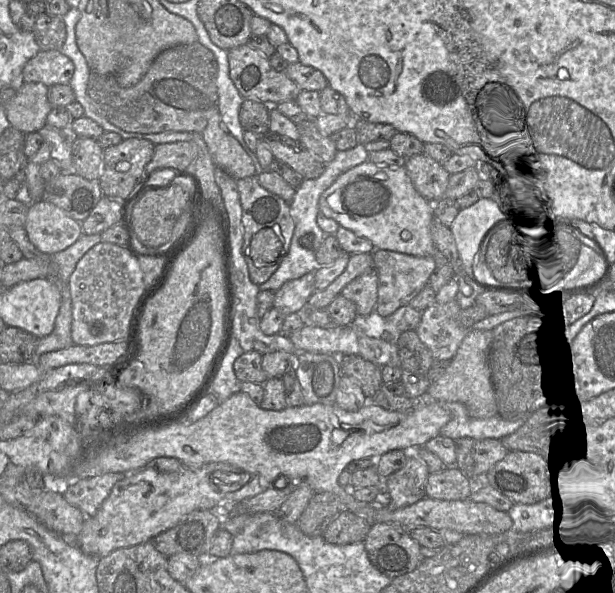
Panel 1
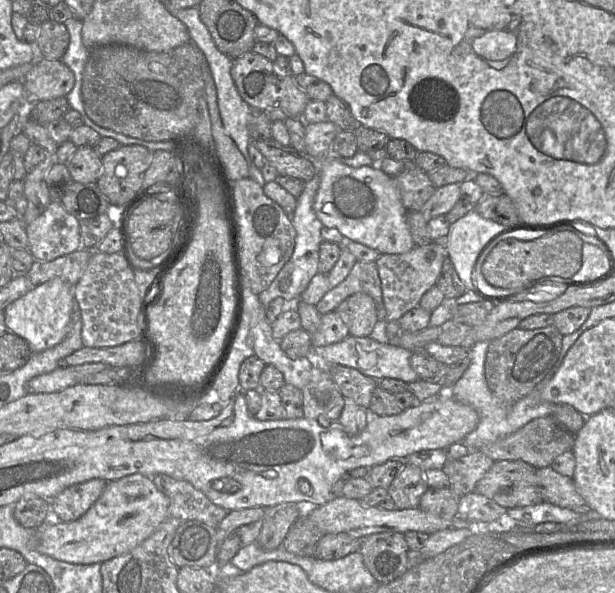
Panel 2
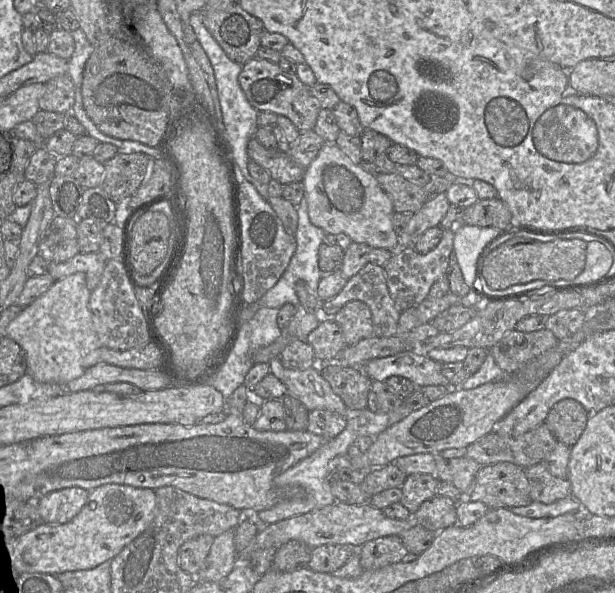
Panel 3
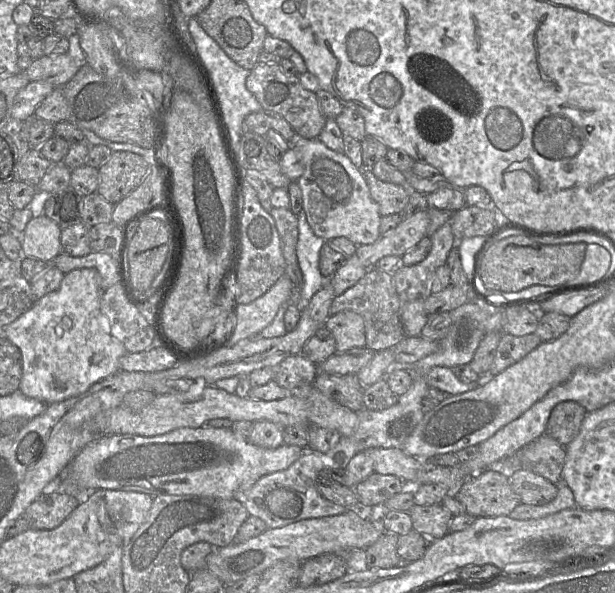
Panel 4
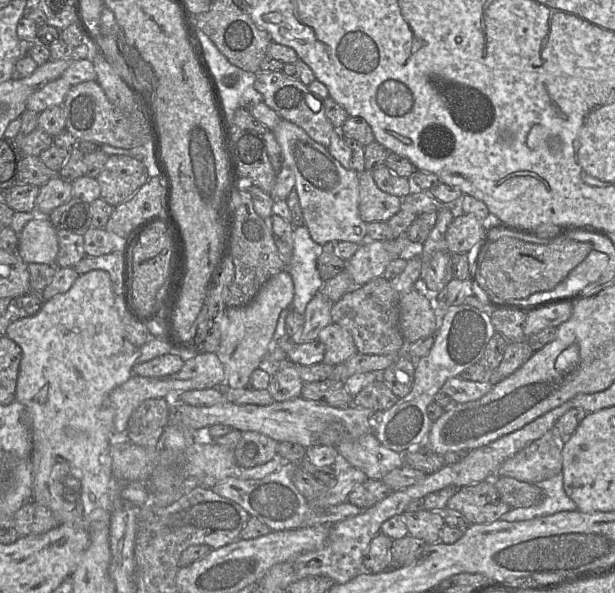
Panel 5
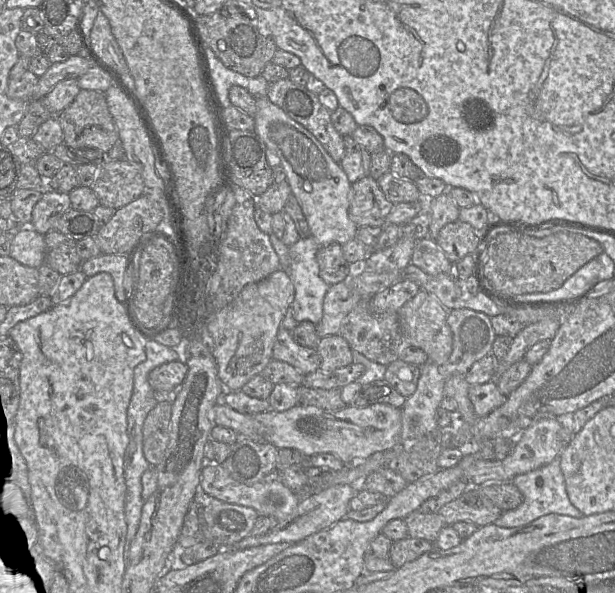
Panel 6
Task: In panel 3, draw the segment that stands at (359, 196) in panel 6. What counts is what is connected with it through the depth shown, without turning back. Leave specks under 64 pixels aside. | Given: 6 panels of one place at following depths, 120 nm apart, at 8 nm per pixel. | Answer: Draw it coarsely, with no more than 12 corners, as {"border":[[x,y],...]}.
{"border":[[374,172],[395,212],[416,213],[423,187],[397,173]]}

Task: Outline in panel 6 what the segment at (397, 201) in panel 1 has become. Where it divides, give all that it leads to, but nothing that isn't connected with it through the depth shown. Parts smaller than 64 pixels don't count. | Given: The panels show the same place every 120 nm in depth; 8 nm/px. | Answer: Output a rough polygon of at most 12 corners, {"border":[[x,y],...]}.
{"border":[[267,97],[254,131],[280,159],[320,245],[345,244],[352,183]]}

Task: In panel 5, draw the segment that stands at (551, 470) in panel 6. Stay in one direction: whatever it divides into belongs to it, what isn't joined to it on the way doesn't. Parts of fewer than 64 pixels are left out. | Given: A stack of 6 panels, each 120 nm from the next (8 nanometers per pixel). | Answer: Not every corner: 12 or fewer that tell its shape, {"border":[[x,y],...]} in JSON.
{"border":[[562,472],[536,485],[540,503],[511,508],[500,519],[525,521],[578,510],[564,490]]}

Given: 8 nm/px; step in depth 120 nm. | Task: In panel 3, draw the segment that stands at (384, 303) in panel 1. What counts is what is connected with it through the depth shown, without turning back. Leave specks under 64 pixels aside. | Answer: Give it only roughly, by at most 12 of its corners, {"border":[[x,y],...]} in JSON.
{"border":[[454,229],[426,253],[392,250],[384,266],[399,311],[416,308],[445,275]]}

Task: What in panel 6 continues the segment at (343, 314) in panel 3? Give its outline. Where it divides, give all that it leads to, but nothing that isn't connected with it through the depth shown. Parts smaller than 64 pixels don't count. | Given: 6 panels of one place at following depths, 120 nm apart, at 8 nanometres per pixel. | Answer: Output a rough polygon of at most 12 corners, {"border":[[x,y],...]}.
{"border":[[340,334],[320,338],[319,369],[331,372],[354,362]]}

